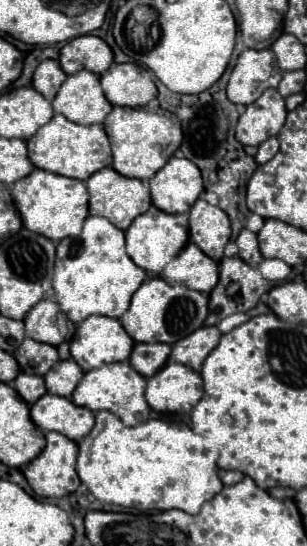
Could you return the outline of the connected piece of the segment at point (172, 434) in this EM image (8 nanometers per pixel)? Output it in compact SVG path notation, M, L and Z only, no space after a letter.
M98 411L94 429L78 441L76 471L80 481L102 503L140 511L180 509L196 515L224 487L216 461L218 449L196 435L186 423L174 425L150 419L136 427L126 427L114 413Z

